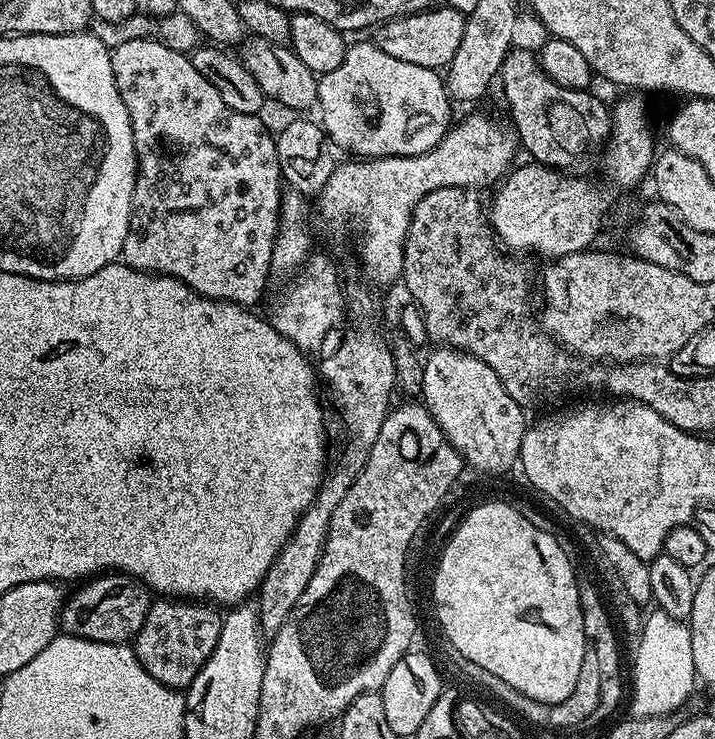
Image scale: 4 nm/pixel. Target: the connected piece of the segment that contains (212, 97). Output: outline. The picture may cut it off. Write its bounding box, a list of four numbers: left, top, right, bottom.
[111,38,282,306]

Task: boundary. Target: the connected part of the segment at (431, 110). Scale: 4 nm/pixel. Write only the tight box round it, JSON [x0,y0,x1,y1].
[316,42,454,158]

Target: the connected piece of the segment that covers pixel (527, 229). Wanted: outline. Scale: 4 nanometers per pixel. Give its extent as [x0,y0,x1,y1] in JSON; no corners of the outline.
[490,94,658,258]

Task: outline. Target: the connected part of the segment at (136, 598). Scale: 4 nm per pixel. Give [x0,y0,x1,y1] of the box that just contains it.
[58,574,154,644]

